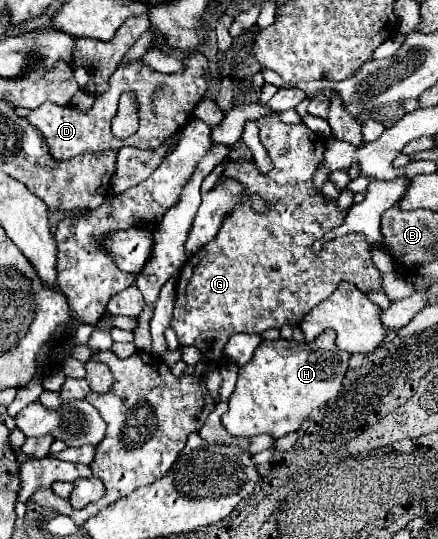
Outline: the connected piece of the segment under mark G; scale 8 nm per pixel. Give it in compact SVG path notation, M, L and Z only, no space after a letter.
M278 113L264 115L256 119L256 123L260 127L260 141L270 153L270 159L274 161L274 169L268 175L260 175L254 161L232 161L232 165L228 165L228 171L224 171L224 175L240 179L248 189L248 193L260 193L262 197L268 197L268 201L276 201L276 209L272 209L272 213L262 215L252 213L252 209L248 207L236 209L236 213L228 215L218 235L204 245L206 253L196 253L188 257L178 279L174 317L170 323L170 327L178 335L180 345L198 347L204 359L216 365L222 365L226 361L224 345L232 333L240 331L262 333L272 327L280 329L282 325L296 325L310 309L314 309L320 301L332 295L338 283L342 281L354 283L364 293L382 291L380 289L382 273L374 267L370 259L370 247L364 241L364 237L344 235L334 241L328 241L320 253L310 251L312 243L322 235L326 235L332 227L338 227L346 213L336 207L336 201L326 203L322 193L318 193L312 183L312 175L324 153L324 139L312 133L304 123L296 125L282 123Z

